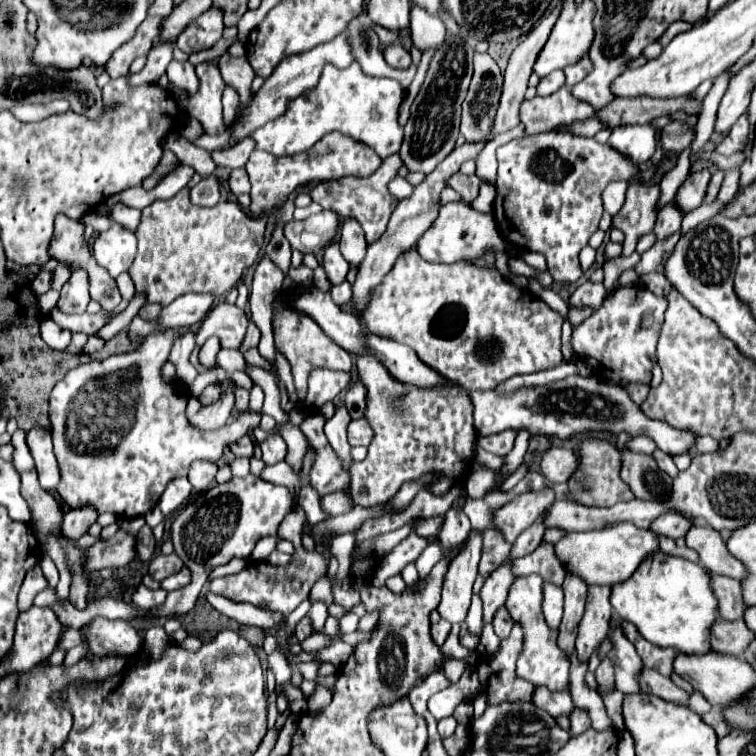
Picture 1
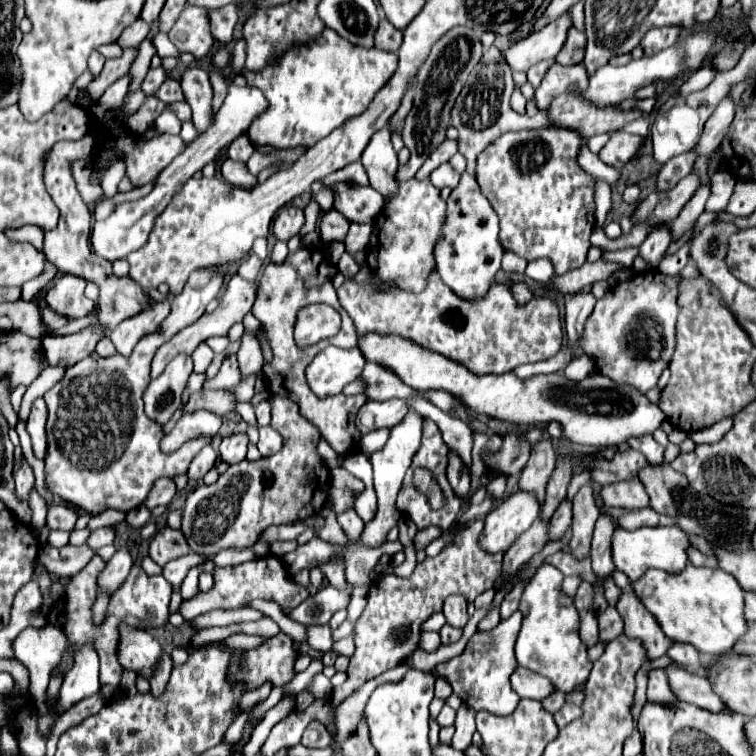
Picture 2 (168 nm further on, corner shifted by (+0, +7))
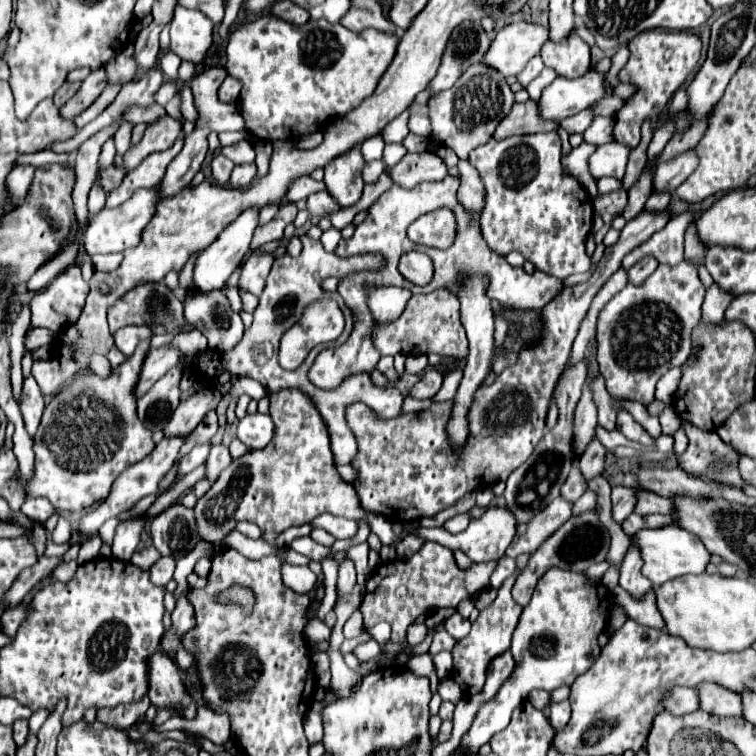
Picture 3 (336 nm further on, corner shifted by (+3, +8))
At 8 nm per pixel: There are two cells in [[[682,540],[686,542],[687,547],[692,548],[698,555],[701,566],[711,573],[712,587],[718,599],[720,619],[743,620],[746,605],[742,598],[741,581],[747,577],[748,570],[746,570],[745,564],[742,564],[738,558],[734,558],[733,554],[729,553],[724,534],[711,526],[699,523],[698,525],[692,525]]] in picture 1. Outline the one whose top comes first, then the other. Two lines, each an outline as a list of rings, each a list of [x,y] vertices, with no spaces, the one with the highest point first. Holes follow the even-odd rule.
[[[703,523],[692,525],[682,538],[700,558],[700,564],[712,574],[745,580],[748,575],[745,564],[729,553],[724,534]]]
[[[712,574],[712,587],[718,599],[720,619],[737,621],[743,620],[745,615],[745,600],[742,598],[740,580]]]

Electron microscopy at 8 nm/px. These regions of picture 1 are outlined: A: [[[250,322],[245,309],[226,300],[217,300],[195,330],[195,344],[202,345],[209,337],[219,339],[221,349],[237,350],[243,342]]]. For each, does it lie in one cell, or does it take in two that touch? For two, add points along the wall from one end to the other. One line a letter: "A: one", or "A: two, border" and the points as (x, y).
A: one

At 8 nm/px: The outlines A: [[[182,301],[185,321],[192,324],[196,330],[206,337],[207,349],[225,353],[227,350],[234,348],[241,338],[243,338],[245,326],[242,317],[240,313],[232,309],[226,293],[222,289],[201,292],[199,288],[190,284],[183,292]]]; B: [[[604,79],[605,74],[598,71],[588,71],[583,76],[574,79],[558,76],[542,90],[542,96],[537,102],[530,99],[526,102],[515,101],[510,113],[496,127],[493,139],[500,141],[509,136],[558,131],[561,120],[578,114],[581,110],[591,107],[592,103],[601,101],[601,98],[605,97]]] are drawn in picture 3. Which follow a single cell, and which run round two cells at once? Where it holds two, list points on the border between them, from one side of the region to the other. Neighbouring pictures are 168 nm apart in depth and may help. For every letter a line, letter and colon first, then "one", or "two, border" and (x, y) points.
A: one
B: two, border (535, 102), (537, 112), (541, 117), (558, 123)

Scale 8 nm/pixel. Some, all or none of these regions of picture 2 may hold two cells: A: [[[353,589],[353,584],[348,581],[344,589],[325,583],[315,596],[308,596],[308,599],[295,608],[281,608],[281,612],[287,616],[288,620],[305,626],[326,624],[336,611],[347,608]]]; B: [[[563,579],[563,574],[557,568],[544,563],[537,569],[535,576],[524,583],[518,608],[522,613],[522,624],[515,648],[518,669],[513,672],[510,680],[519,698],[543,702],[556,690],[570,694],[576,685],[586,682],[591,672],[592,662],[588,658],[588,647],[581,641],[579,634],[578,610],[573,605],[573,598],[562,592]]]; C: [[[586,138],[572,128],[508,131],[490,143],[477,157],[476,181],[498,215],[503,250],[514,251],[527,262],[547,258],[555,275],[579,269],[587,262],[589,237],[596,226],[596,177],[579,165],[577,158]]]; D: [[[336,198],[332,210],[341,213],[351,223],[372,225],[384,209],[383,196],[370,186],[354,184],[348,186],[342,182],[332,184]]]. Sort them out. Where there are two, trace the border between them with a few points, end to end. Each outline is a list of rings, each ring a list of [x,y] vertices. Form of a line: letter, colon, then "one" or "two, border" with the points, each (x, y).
A: one
B: two, border (518, 666), (546, 677), (556, 689)
C: one
D: one

